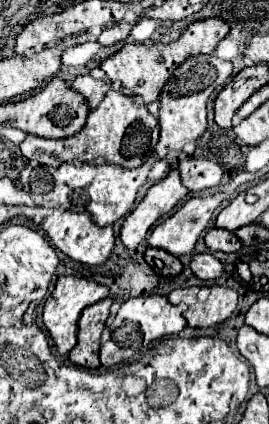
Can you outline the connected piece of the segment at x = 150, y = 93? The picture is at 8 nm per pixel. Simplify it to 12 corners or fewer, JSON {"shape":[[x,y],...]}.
{"shape":[[220,18],[192,22],[170,44],[124,44],[100,68],[144,104],[172,70],[212,54],[228,34]]}

